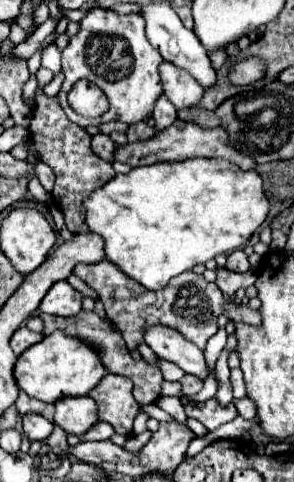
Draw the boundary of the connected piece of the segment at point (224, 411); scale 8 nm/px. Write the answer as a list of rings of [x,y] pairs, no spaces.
[[[210,398],[210,400],[202,402],[198,408],[186,406],[184,410],[186,410],[186,416],[200,420],[200,422],[206,426],[206,430],[210,430],[210,432],[212,432],[212,430],[216,430],[218,426],[222,426],[222,424],[226,424],[226,422],[234,420],[234,418],[238,416],[238,412],[236,412],[236,408],[234,408],[234,406],[222,408],[214,398]]]

